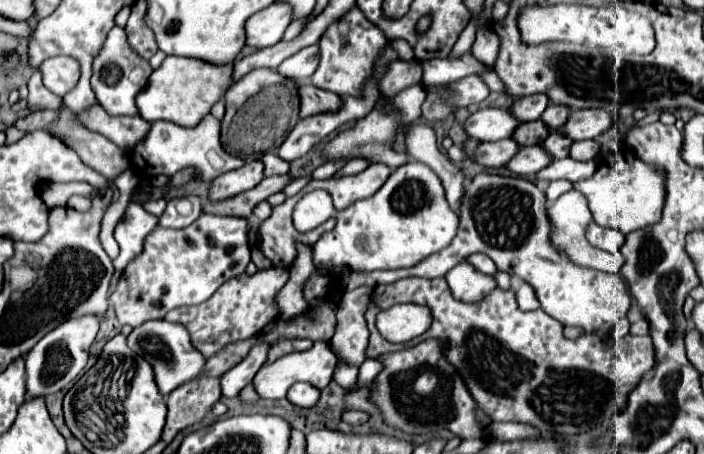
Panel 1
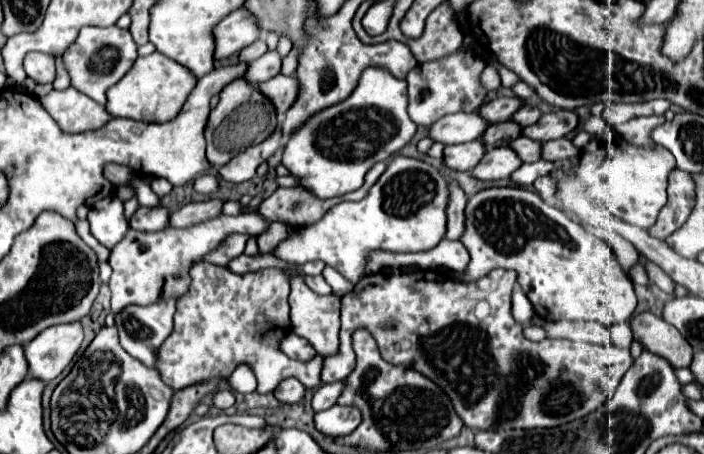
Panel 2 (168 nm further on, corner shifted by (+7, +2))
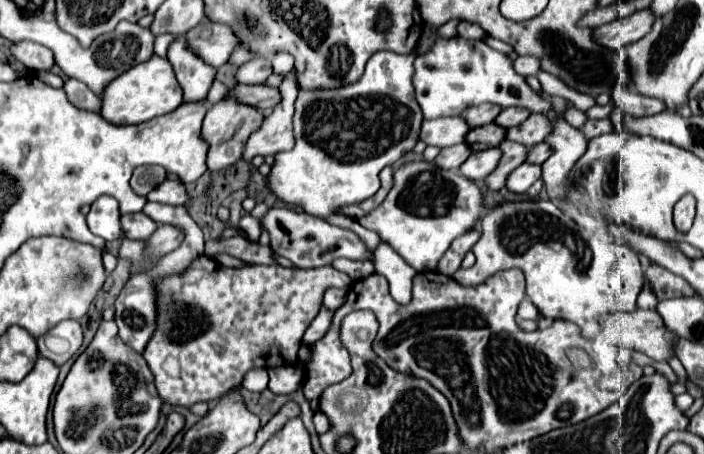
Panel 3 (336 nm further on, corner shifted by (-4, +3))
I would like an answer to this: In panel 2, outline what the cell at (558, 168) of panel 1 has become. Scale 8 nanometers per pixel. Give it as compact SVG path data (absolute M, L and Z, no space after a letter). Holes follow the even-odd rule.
M537 160L537 162L531 162L531 164L521 164L521 168L517 168L511 174L511 180L517 186L527 186L529 188L539 176L547 176L553 168L555 168L553 162L547 162L547 160Z

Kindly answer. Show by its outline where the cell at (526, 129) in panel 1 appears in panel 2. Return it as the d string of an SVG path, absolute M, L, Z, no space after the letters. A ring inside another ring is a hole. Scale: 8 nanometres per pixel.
M501 122L501 124L491 124L489 128L485 128L483 132L483 144L487 148L493 146L507 146L513 138L521 136L521 126L517 126L515 122Z

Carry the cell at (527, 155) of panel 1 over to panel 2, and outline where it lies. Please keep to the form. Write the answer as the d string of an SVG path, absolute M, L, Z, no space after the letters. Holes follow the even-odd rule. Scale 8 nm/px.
M507 146L491 148L479 160L477 168L471 170L471 176L477 180L501 180L501 178L509 178L509 174L519 166L521 166L521 160L511 148Z

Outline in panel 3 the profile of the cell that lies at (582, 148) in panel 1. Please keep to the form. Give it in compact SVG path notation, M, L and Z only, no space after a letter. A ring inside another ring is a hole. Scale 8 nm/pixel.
M540 143L540 145L534 145L528 153L528 163L536 163L536 165L542 165L548 157L552 155L552 147L548 143Z

